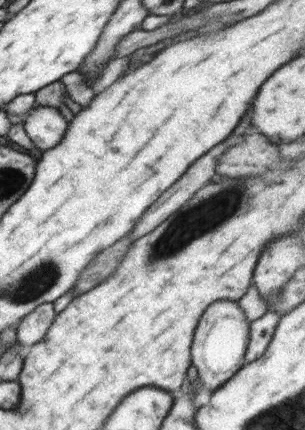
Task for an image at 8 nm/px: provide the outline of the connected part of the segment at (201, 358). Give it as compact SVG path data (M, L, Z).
M222 300L207 306L192 339L191 362L198 370L202 386L214 392L246 365L245 354L250 337L249 324L244 310L236 301Z

